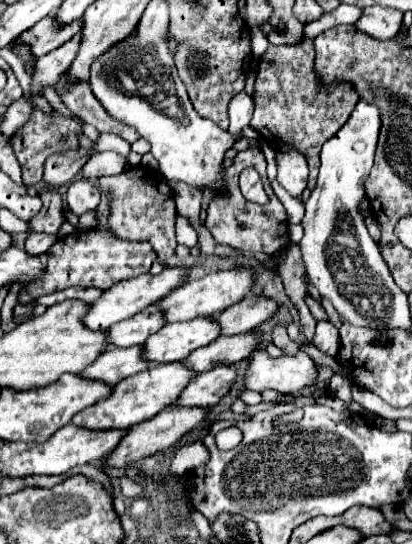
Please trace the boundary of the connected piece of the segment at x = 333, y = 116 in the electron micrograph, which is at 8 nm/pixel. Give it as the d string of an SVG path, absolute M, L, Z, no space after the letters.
M304 40L296 46L270 46L260 58L256 76L256 110L250 126L260 132L266 144L274 150L300 150L310 164L308 188L312 190L318 176L318 154L322 144L332 138L350 118L354 106L358 104L358 94L348 84L338 84L332 92L322 88L312 70L314 46Z

